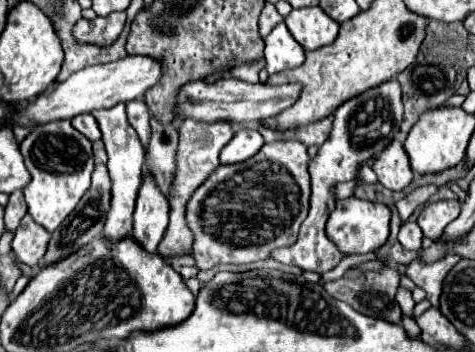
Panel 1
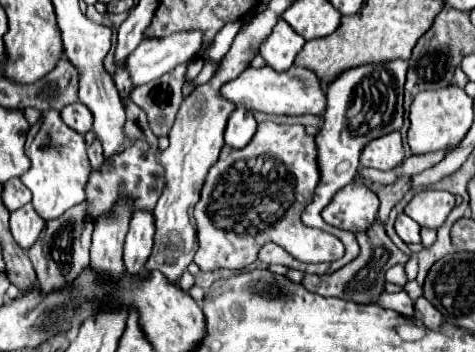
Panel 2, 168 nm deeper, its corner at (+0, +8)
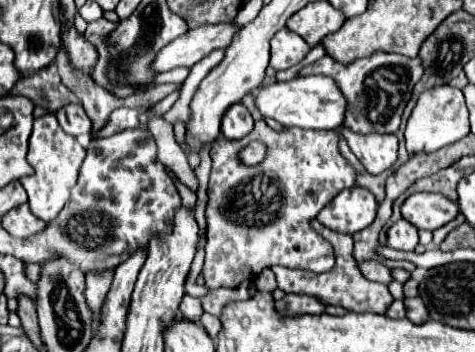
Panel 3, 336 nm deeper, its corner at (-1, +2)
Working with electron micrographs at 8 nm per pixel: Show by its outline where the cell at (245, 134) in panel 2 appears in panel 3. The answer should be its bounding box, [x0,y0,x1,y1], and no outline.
[222,104,254,140]

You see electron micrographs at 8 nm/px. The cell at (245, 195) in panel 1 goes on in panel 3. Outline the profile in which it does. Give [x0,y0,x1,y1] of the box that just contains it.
[202,120,356,288]

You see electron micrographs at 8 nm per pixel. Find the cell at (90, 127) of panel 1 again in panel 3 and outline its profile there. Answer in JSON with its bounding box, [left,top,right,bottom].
[56,104,92,136]

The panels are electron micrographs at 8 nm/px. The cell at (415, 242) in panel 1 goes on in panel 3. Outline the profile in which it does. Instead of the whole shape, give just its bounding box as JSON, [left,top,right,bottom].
[388,218,418,250]

